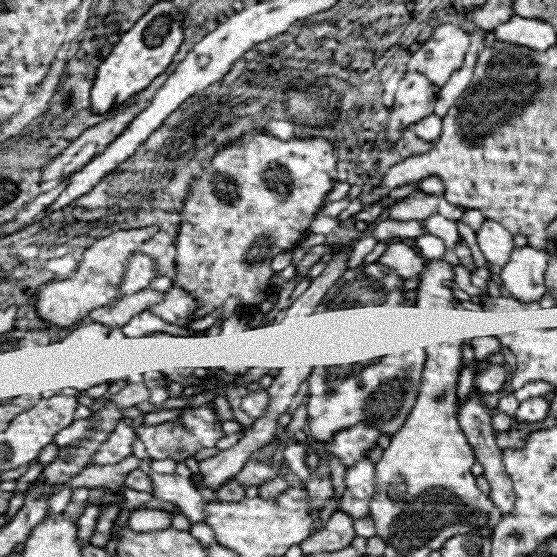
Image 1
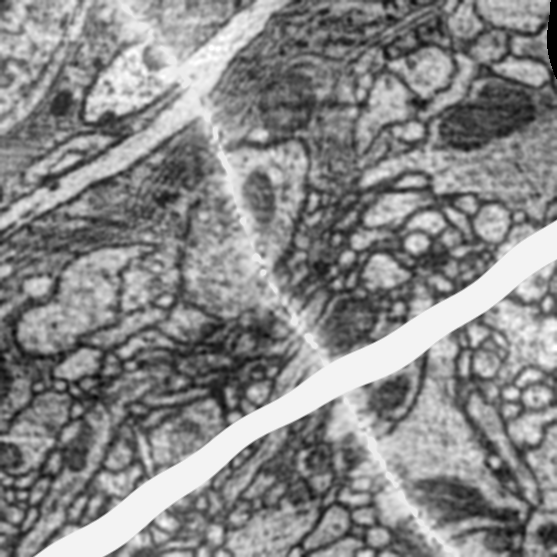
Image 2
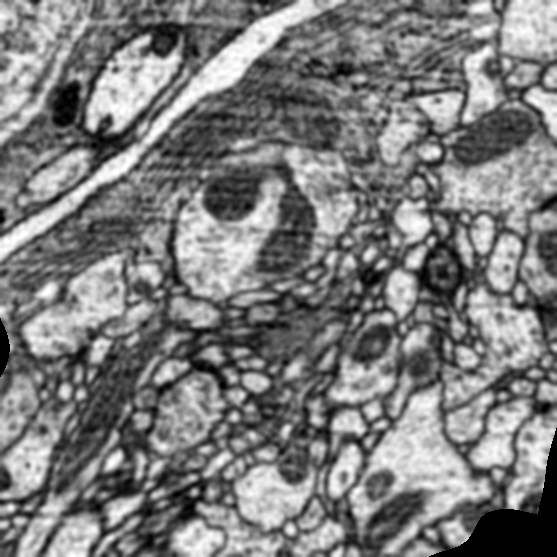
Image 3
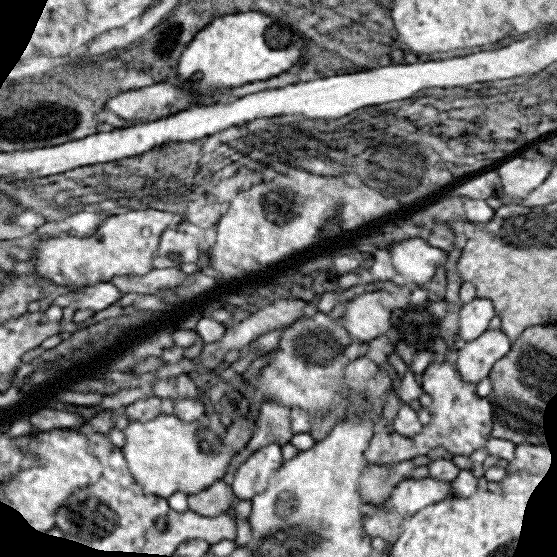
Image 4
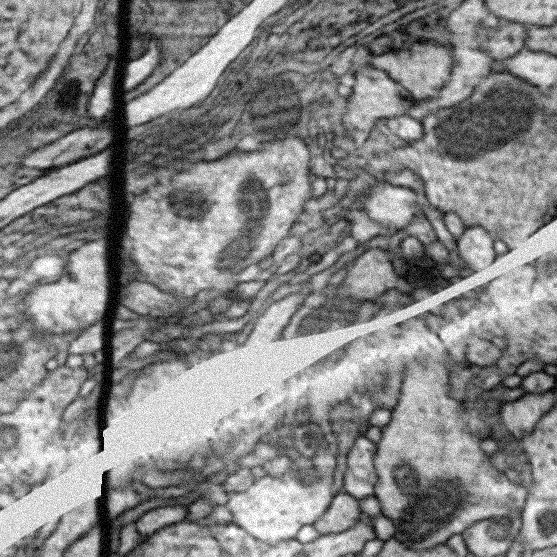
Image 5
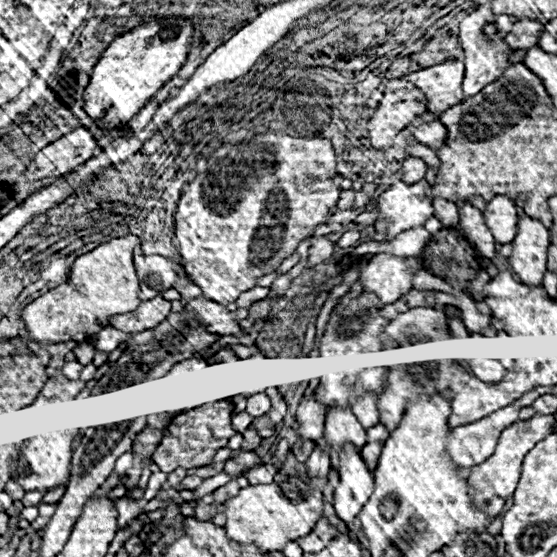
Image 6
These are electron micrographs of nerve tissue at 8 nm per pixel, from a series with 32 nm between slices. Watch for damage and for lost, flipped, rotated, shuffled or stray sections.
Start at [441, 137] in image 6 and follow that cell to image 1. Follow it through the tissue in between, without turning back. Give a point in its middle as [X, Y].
[432, 129]

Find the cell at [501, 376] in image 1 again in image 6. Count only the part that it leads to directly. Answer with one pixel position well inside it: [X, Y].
[489, 370]

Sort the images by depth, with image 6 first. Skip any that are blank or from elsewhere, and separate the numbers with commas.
6, 3, 4, 5, 2, 1

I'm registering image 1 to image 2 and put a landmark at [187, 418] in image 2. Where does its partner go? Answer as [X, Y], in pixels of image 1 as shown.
[182, 422]

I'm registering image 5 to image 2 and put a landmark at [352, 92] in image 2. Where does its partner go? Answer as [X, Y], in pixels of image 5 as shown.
[337, 90]

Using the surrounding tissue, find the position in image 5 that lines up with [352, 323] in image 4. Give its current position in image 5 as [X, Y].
[352, 289]

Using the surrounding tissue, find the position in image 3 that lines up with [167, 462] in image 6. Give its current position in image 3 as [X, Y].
[164, 447]

